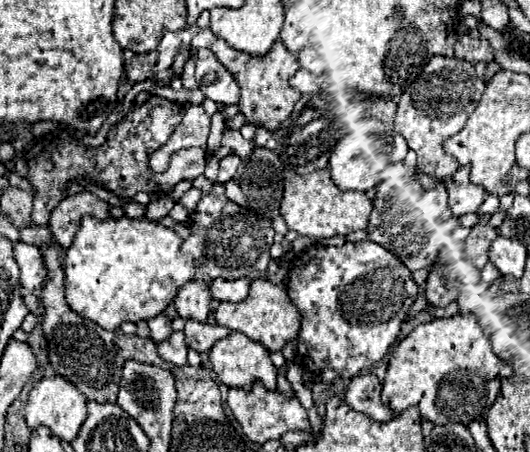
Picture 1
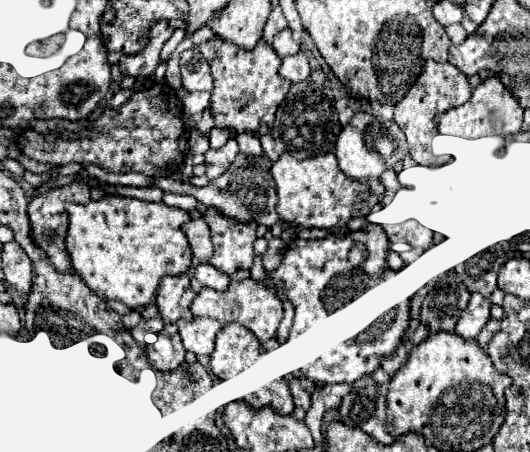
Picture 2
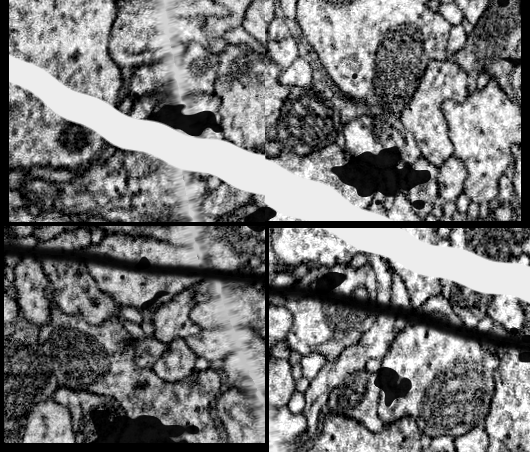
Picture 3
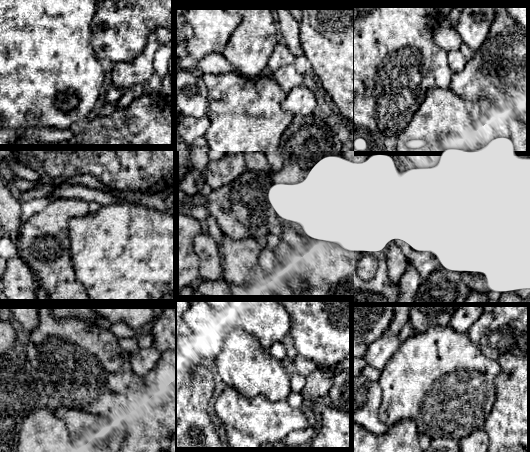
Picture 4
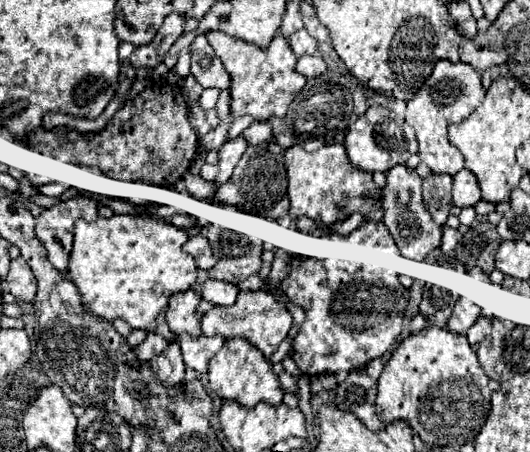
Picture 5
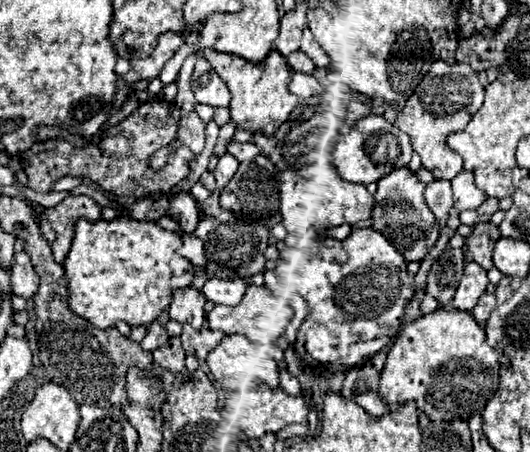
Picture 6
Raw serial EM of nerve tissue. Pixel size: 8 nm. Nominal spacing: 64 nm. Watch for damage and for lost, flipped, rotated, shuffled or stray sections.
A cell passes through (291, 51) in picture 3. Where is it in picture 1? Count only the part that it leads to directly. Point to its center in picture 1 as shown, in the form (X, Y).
(306, 57)

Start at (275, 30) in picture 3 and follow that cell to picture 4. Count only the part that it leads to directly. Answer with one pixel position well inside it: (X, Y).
(282, 56)

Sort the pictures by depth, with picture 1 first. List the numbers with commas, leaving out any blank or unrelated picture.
1, 6, 5, 2, 4, 3

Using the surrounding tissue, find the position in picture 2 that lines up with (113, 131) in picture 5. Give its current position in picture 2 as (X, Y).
(104, 129)

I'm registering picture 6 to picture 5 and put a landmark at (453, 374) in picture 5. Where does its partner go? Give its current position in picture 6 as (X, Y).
(459, 354)

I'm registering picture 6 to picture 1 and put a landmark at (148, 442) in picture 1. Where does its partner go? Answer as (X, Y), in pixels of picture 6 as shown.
(145, 443)

